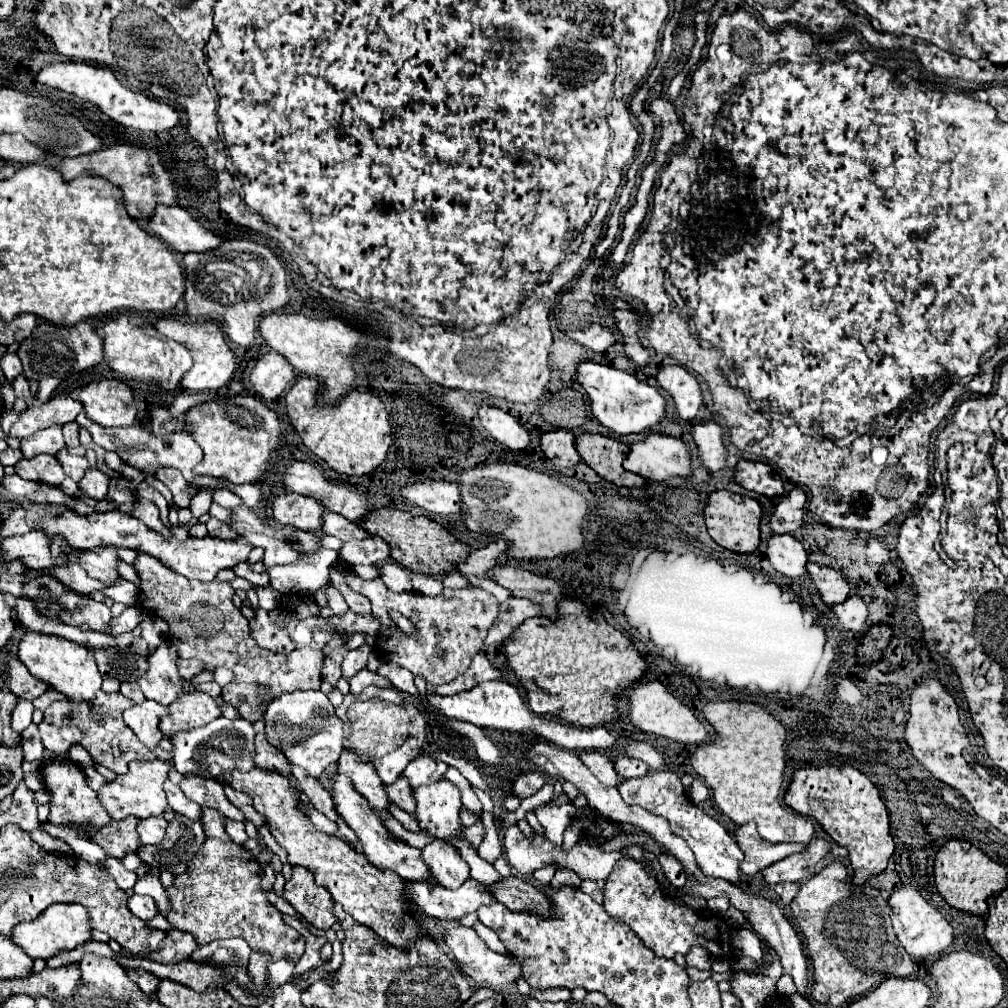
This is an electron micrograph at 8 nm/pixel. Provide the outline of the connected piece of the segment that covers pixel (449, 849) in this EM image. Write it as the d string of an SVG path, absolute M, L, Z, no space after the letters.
M443 840L429 842L421 850L421 858L443 888L455 890L469 878L469 864L461 858L455 846Z

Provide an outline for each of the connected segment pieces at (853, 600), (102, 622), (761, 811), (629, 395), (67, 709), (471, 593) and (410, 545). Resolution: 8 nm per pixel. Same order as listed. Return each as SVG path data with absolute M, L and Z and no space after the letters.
M851 596L843 604L833 606L831 610L837 614L843 628L847 628L847 630L865 630L867 604L863 602L861 596Z
M93 600L93 604L81 604L73 614L63 610L59 614L59 618L63 622L75 624L75 626L87 624L91 630L97 630L97 632L109 632L111 620L113 620L111 608L105 602L95 602L95 600Z
M749 701L711 702L703 708L703 714L719 732L719 738L697 748L691 756L691 764L713 790L717 806L739 826L755 822L761 838L767 842L807 844L815 834L811 820L793 814L779 800L785 778L787 730L783 724L761 706Z
M585 362L577 366L577 382L585 388L589 396L593 416L617 434L649 432L651 426L661 424L665 420L665 398L655 386L649 386L647 382L639 380L629 372L597 362Z
M101 692L97 702L67 702L67 700L65 702L51 702L47 706L47 710L43 712L45 718L39 726L43 746L55 754L65 754L71 744L81 744L91 752L91 756L95 758L97 764L113 770L115 774L125 774L129 762L133 762L133 760L143 762L143 760L157 758L153 754L153 750L149 750L145 744L141 744L137 740L137 736L133 734L133 730L123 724L121 712L125 712L133 704L135 702L127 696L123 696L121 692L113 692L113 694Z
M347 570L345 580L355 592L371 600L373 612L383 624L393 626L389 610L397 610L409 620L413 620L413 624L421 630L421 636L407 636L399 630L393 630L389 634L387 644L381 646L381 650L385 652L381 656L401 668L407 668L413 676L421 676L429 686L447 684L455 680L459 674L463 674L469 668L475 654L481 652L489 628L495 624L499 616L499 602L491 592L483 588L461 588L461 590L445 588L439 596L431 598L417 592L395 594L383 584L381 578L361 580L351 570Z
M375 508L359 524L363 524L371 534L377 534L383 540L387 540L389 546L393 546L391 558L395 562L399 562L401 566L405 566L407 570L417 572L417 574L425 574L425 576L447 574L447 572L455 570L457 564L461 564L461 560L469 558L469 554L471 554L471 546L467 542L457 540L439 522L429 520L427 516L413 516L411 512L405 512L405 510Z

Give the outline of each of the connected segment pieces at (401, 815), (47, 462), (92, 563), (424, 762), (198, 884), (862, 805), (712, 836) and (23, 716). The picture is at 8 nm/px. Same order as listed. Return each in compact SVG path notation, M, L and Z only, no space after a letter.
M395 806L395 808L391 808L389 812L391 812L391 814L393 814L393 816L395 816L395 818L397 818L397 820L407 828L407 830L411 830L411 832L419 832L419 830L421 830L421 828L419 828L419 822L417 822L413 816L405 814L401 808Z
M35 456L17 462L15 472L25 480L37 480L45 484L61 484L65 472L55 456Z
M93 548L79 556L79 564L87 570L87 574L107 586L113 586L121 576L117 572L117 564L121 558L115 548Z
M421 752L415 760L411 760L405 768L405 776L411 784L411 788L417 788L421 784L427 784L427 782L433 782L433 780L439 780L447 770L447 764L445 762L437 762L435 758L431 758L427 752Z
M203 808L201 824L207 840L201 852L189 862L187 872L175 876L175 884L167 888L171 896L171 912L167 912L167 920L175 928L191 932L199 944L207 944L213 938L241 936L251 948L269 952L273 960L283 956L299 960L303 956L305 938L287 926L279 910L267 902L267 896L260 888L261 866L233 854L233 840L225 832L221 812Z
M851 766L801 768L789 784L785 802L795 812L815 818L839 846L849 850L855 884L863 884L869 876L887 868L887 862L895 850L895 842L889 832L889 814L875 784L859 770Z
M649 770L647 776L643 778L629 778L619 784L619 792L627 804L637 804L645 808L651 814L663 816L669 820L671 828L679 832L683 840L687 840L689 848L693 850L699 868L713 878L725 878L731 884L741 882L741 872L739 864L743 860L743 852L737 846L737 842L729 836L729 832L711 816L707 816L701 808L697 808L689 796L685 794L685 788L681 784L681 778L675 776L673 772L663 772L663 770Z
M19 700L11 714L11 728L15 732L23 732L31 724L31 714L33 714L33 704L29 700Z

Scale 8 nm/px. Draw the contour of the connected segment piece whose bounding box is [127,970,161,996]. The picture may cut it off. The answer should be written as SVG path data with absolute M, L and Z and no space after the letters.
M127 970L127 974L137 982L137 986L139 986L147 996L155 996L157 984L161 982L157 976L153 976L151 972L145 972L145 970Z

